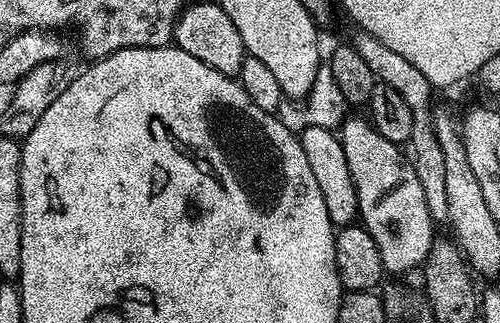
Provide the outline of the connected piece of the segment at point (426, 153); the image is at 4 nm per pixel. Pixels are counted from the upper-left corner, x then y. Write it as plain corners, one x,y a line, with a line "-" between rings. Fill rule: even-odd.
356,30
353,33
350,44
356,48
363,61
370,66
377,81
393,88
401,98
406,98
406,106
410,106
410,114
414,114
410,163
414,174
418,174
419,184
422,185
422,194
426,197
426,210
430,210
430,218
437,225
447,225
450,206
446,206
445,158
442,158
442,149
438,146
438,134
434,134
434,122
432,121
434,86
426,78
426,74
422,74
422,70
417,70
410,61
402,58
402,54
390,50
390,46
382,46
382,42
378,42
378,38
374,38
369,32

